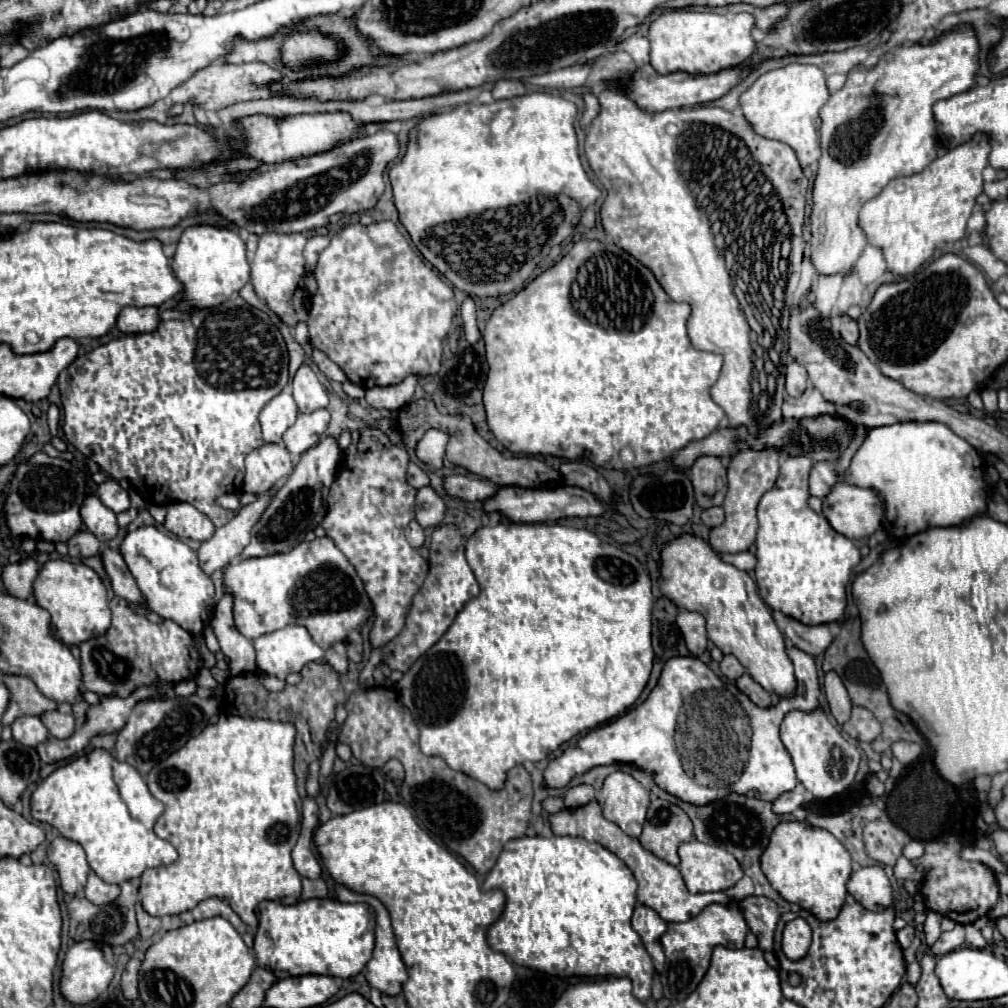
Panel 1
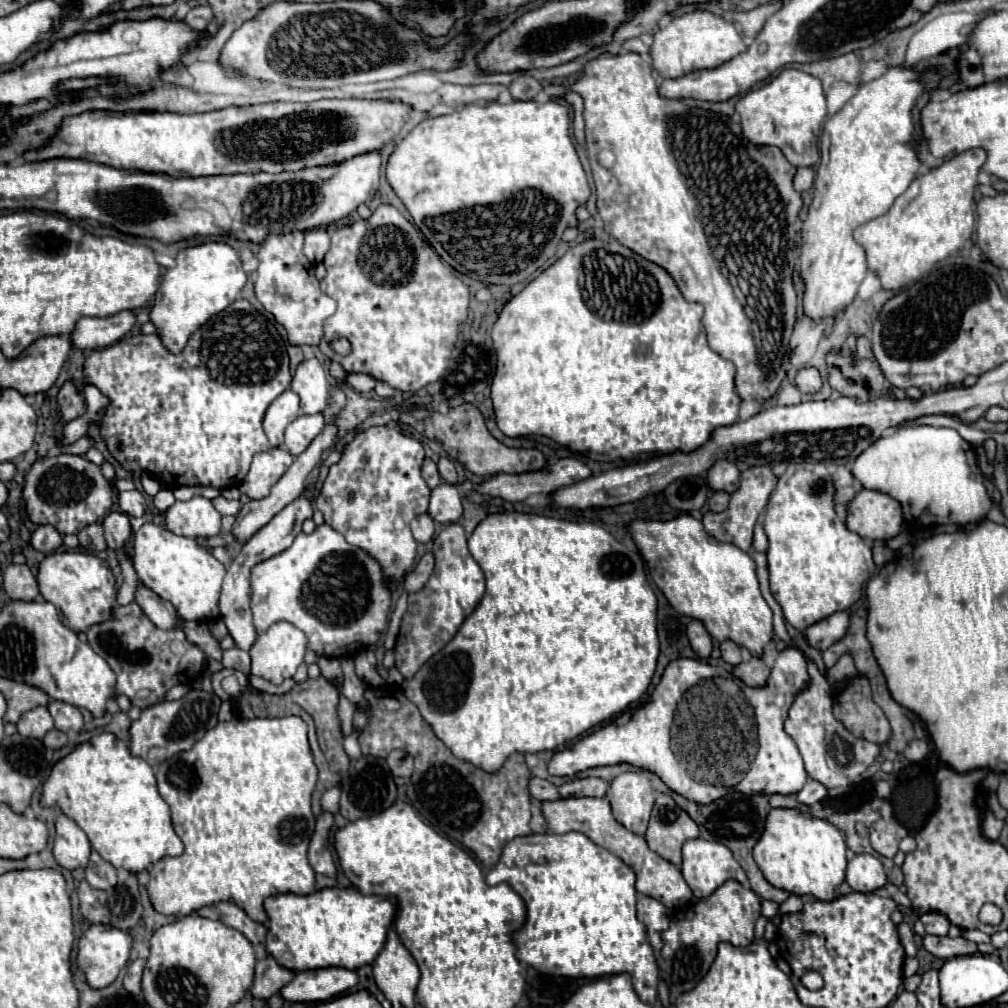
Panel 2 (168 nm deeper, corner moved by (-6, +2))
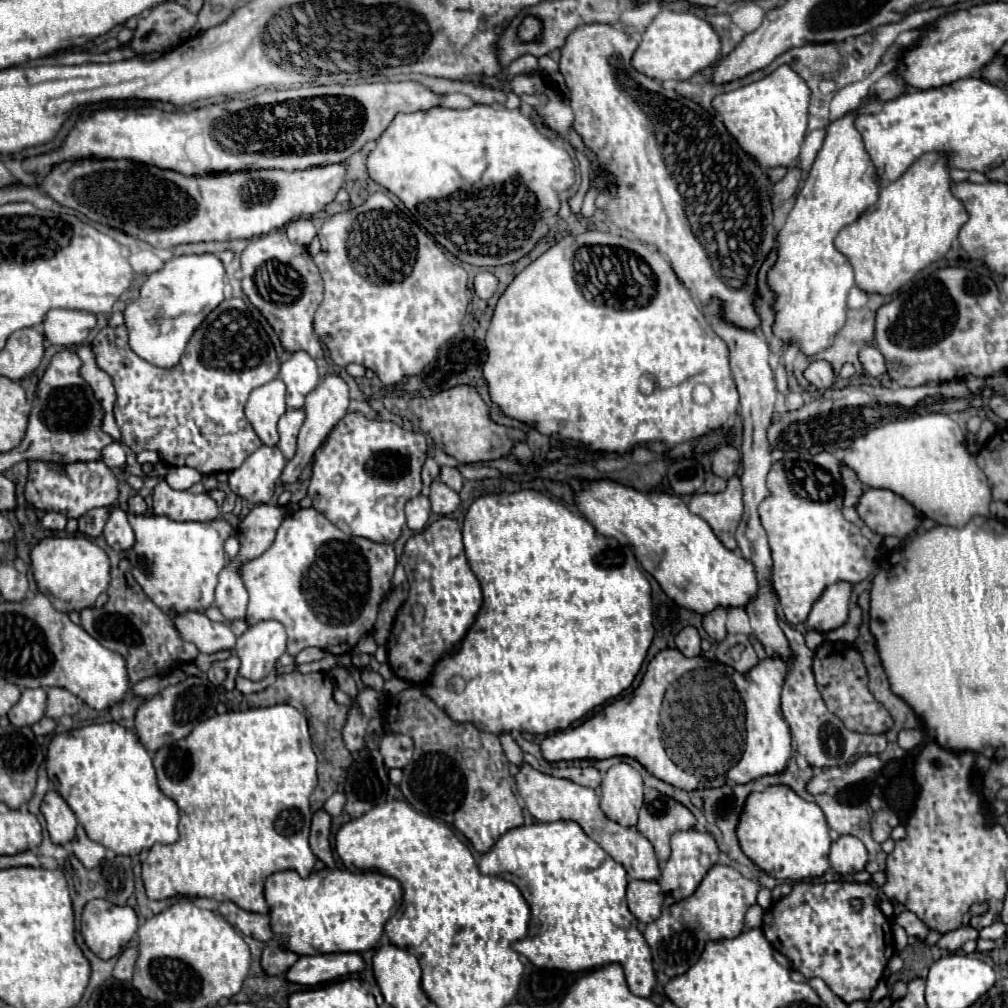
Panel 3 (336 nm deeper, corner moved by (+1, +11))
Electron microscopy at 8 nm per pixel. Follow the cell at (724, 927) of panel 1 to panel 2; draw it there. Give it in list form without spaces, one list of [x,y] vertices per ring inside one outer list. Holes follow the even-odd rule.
[[[729,880],[719,886],[709,898],[699,900],[689,912],[675,916],[671,926],[663,932],[661,972],[673,996],[689,992],[707,974],[715,960],[717,944],[729,942],[733,946],[749,946],[753,942],[753,926],[761,914],[759,898],[753,890],[743,888],[739,882]]]

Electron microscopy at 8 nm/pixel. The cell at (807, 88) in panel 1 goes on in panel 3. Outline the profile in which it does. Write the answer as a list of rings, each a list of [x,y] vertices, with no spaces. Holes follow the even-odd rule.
[[[782,65],[768,77],[734,91],[718,95],[712,105],[722,115],[724,127],[738,145],[764,169],[790,167],[798,155],[808,125],[808,85],[788,67]]]

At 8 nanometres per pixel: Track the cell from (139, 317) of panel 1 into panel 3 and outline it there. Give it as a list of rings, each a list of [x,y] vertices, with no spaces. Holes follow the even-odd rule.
[[[50,309],[48,317],[44,317],[42,321],[44,339],[62,347],[84,343],[94,325],[96,317],[92,313],[70,309]]]

